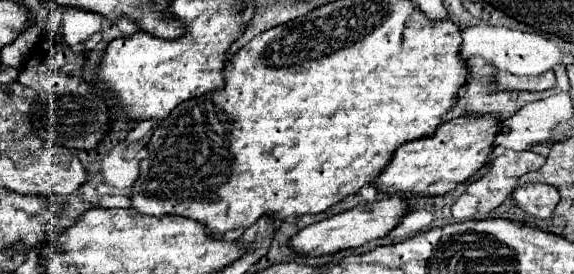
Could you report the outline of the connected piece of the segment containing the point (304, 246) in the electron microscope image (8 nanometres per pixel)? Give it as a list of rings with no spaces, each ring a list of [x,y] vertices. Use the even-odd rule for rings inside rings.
[[[385,196],[381,200],[375,200],[373,204],[355,206],[353,210],[335,214],[331,218],[325,218],[321,222],[315,222],[315,224],[303,228],[301,232],[297,232],[293,236],[291,248],[295,248],[297,252],[303,252],[307,256],[323,256],[323,254],[335,254],[339,250],[361,246],[369,240],[387,236],[407,214],[407,208],[409,208],[409,200],[401,198],[401,196]]]

